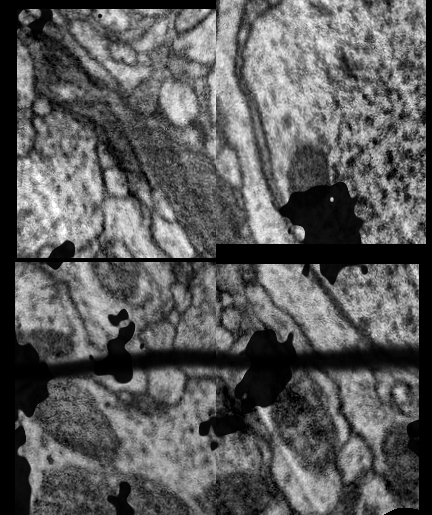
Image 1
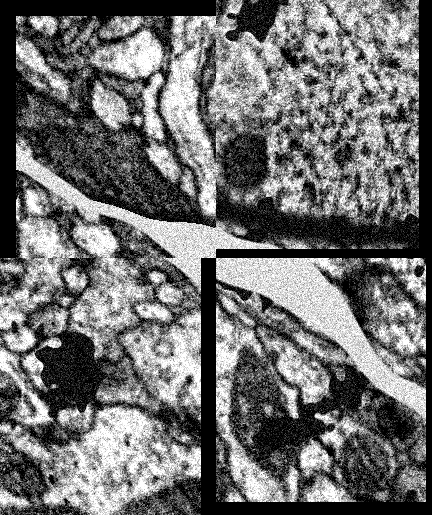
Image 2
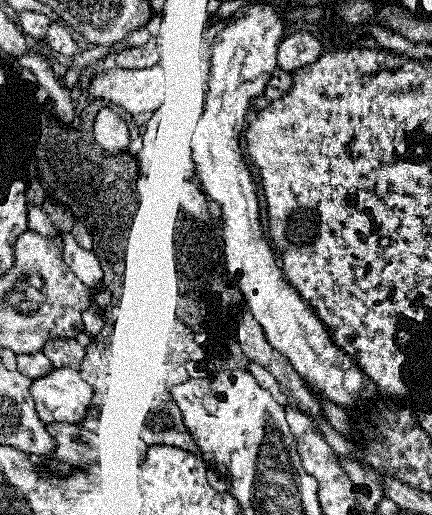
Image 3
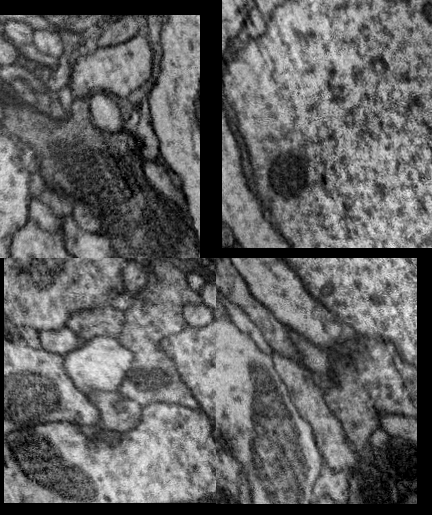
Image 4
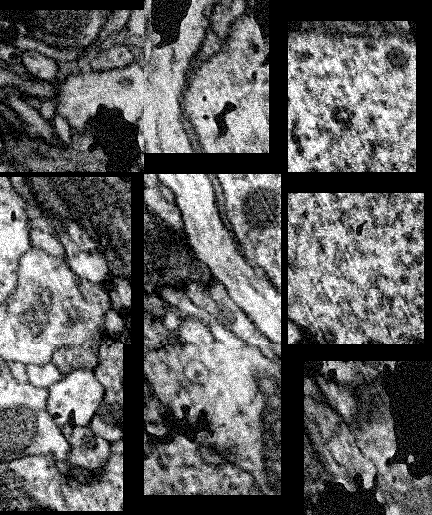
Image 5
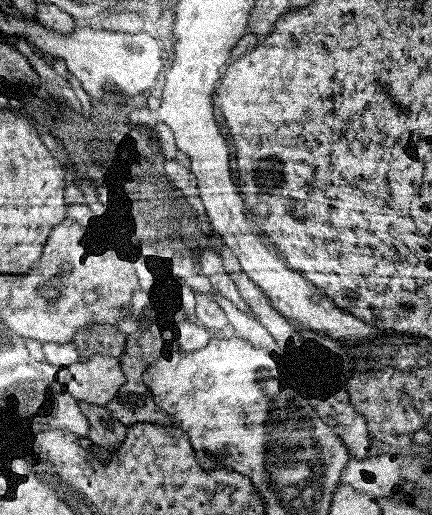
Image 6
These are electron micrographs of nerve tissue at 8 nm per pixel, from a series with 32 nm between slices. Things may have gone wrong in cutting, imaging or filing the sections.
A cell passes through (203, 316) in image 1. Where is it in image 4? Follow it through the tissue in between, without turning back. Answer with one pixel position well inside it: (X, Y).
(160, 310)

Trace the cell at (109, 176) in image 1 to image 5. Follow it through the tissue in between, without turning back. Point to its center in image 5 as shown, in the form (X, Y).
(49, 243)

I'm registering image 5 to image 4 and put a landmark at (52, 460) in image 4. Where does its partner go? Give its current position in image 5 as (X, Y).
(25, 496)

